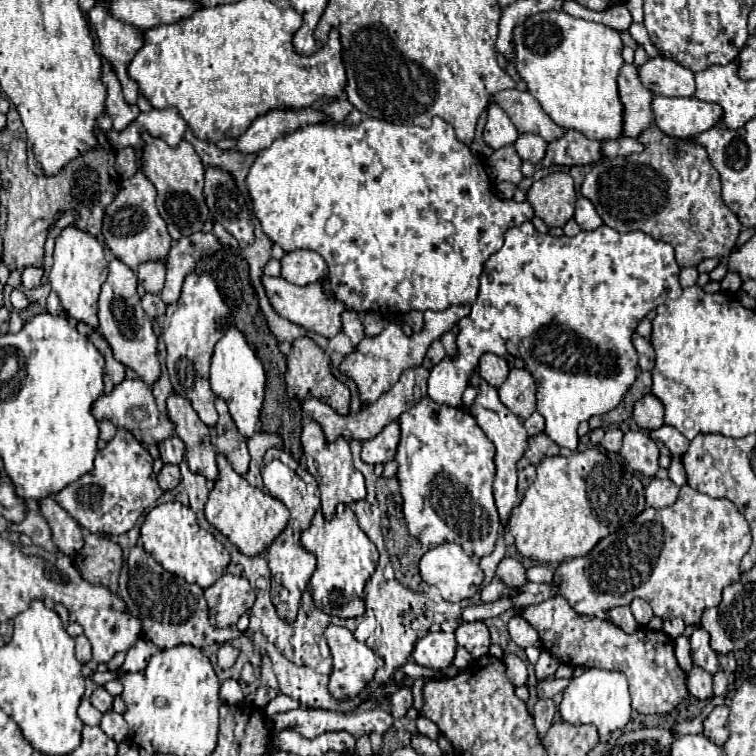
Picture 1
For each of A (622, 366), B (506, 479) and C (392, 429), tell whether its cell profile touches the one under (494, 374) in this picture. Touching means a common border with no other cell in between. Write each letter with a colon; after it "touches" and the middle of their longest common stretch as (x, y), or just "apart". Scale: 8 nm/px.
A: touches (488, 352)
B: touches (484, 381)
C: apart

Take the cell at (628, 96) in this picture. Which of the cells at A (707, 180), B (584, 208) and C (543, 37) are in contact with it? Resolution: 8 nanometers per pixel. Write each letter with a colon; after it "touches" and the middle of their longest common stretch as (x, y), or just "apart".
A: touches (643, 129)
B: apart
C: touches (620, 98)

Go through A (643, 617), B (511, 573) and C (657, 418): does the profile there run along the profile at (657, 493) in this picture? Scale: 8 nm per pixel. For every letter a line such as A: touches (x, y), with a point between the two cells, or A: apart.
A: apart
B: apart
C: apart

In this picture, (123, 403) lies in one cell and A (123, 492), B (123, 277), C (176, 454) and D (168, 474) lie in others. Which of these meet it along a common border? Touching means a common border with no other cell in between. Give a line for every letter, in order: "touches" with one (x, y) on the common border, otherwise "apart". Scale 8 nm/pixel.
A: touches (131, 434)
B: touches (145, 381)
C: touches (165, 439)
D: apart

